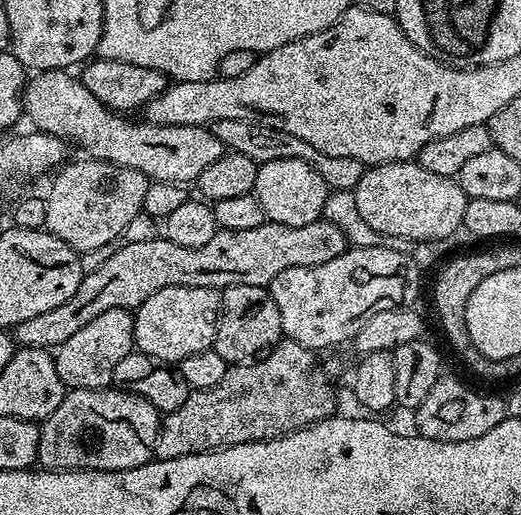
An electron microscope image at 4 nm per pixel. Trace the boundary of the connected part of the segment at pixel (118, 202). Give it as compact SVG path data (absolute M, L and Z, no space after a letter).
M89 156L83 159L83 162L67 161L53 175L54 183L51 184L50 191L45 191L44 194L48 208L44 229L79 252L105 246L113 247L125 235L128 224L132 224L132 220L136 220L136 216L142 213L144 192L148 192L150 183L150 179L144 176L144 172L136 172L136 168L120 168L111 162Z

